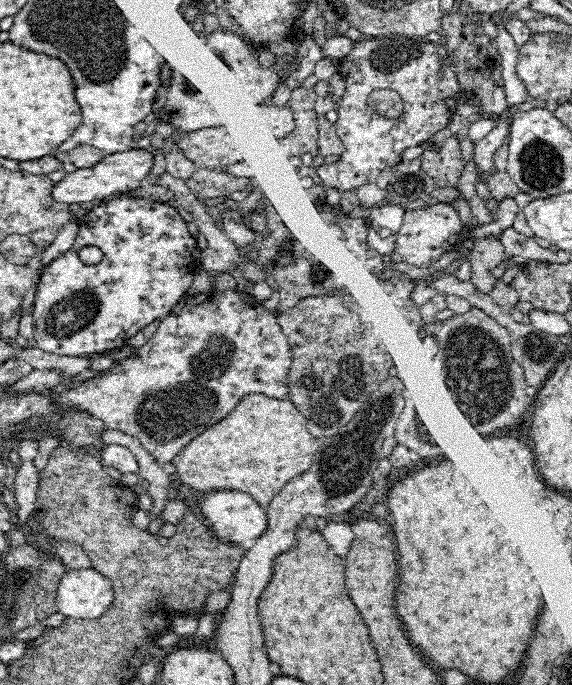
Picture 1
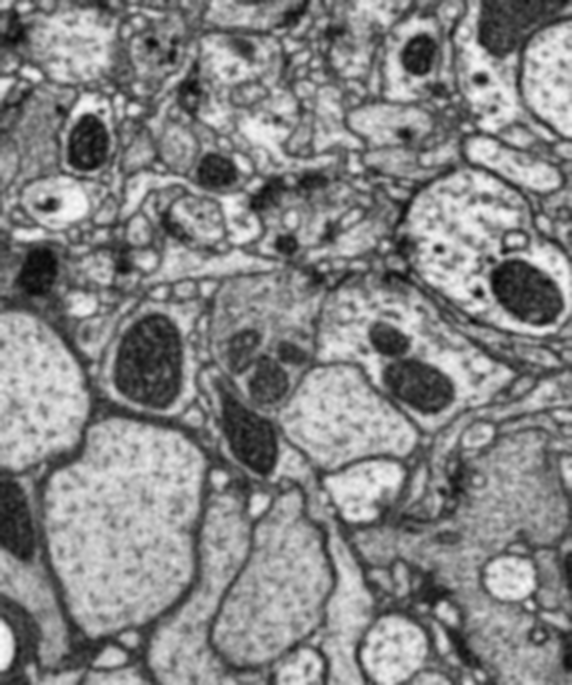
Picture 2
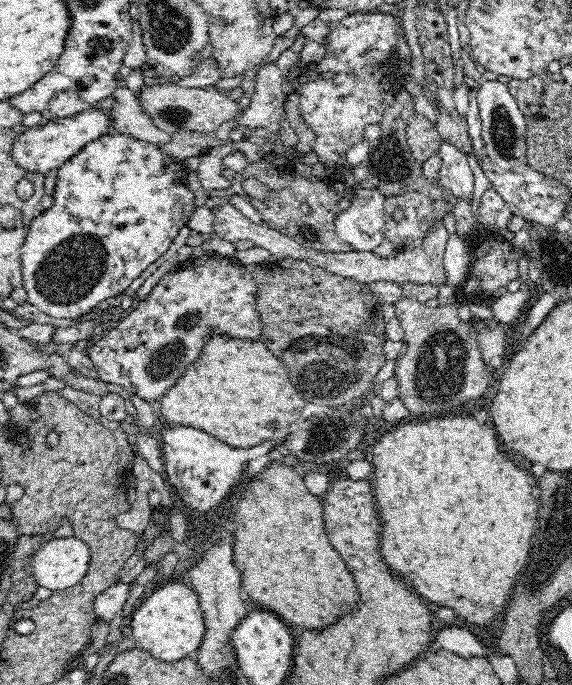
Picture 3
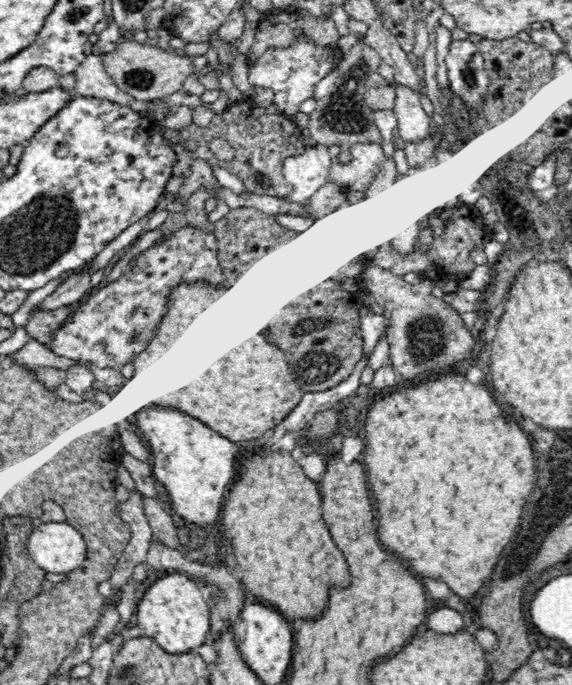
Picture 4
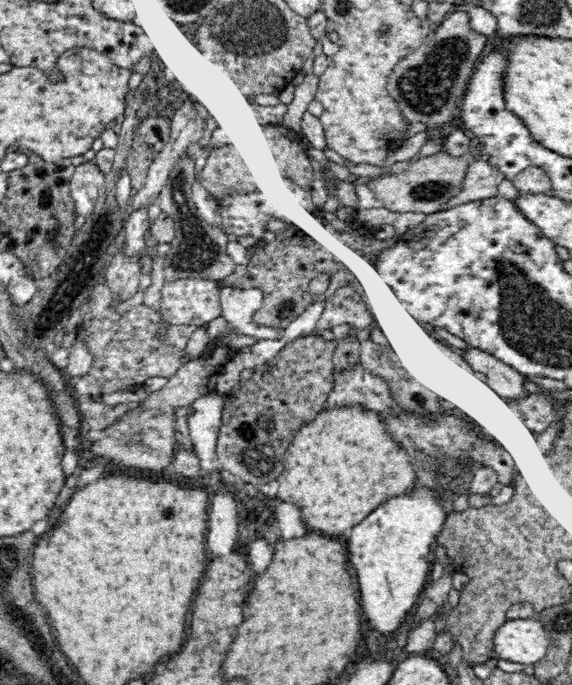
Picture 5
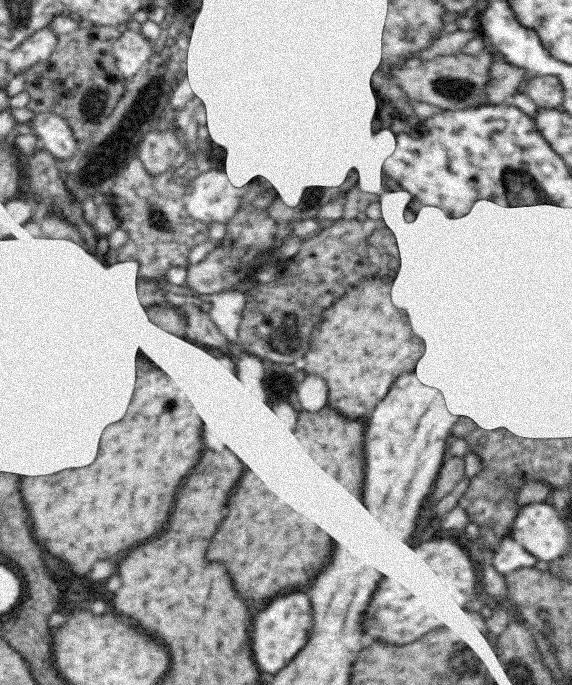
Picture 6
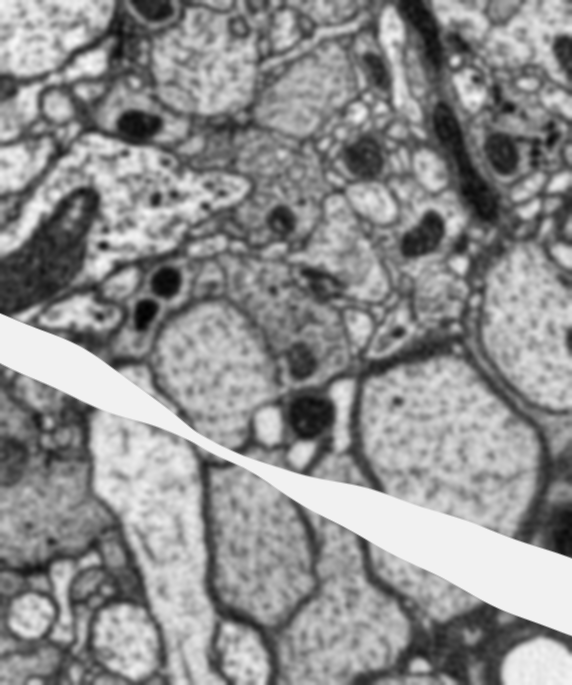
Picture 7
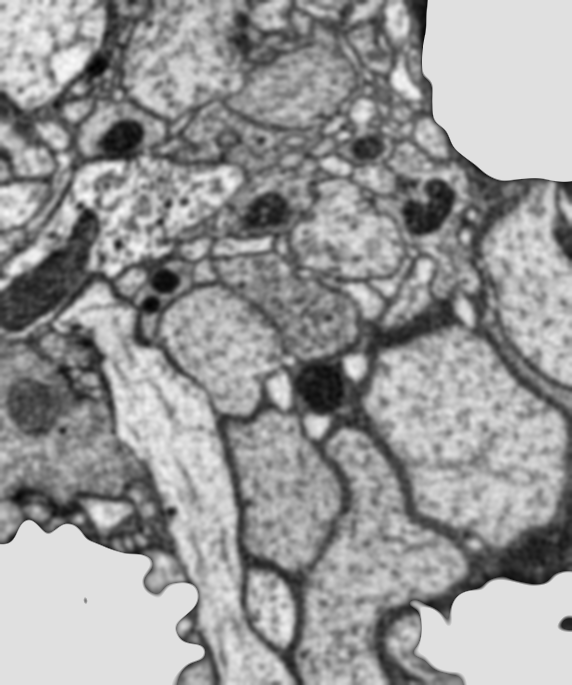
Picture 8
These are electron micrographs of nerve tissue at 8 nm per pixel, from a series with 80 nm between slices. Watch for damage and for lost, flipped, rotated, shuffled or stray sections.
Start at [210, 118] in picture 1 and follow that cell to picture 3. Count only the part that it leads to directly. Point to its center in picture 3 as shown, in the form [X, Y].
[173, 23]

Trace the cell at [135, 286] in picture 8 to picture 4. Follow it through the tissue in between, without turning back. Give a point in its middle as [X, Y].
[73, 288]

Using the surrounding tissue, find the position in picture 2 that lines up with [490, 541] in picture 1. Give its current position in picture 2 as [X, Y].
[98, 507]

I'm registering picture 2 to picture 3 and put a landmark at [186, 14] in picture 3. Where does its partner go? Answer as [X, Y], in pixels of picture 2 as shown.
[406, 32]

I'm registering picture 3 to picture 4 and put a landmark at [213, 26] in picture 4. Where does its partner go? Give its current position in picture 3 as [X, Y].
[250, 70]

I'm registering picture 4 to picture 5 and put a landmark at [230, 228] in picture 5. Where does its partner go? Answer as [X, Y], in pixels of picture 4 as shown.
[309, 93]

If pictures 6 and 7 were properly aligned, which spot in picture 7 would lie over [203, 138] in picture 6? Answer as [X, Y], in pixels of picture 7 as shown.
[394, 155]

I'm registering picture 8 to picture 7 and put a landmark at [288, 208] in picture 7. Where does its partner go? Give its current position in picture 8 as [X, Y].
[281, 195]

